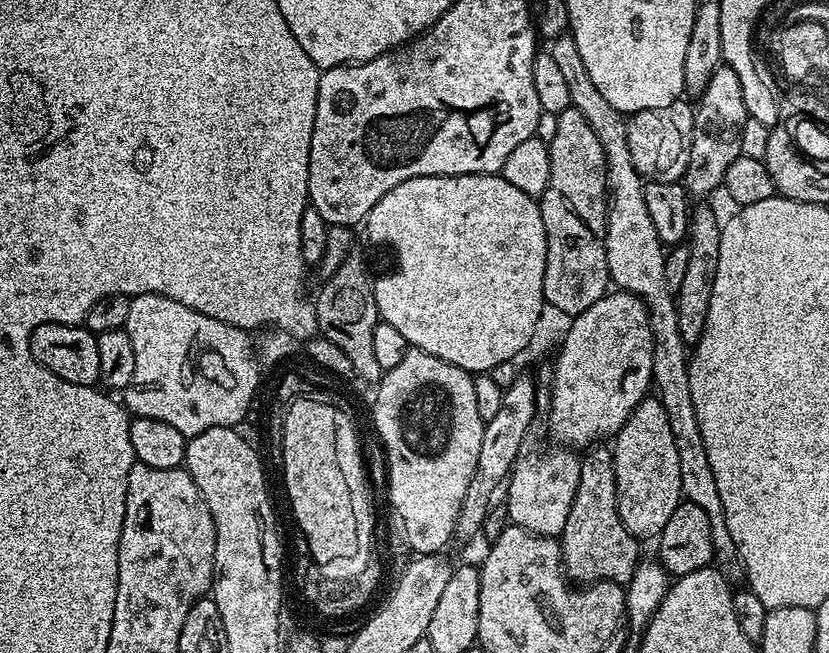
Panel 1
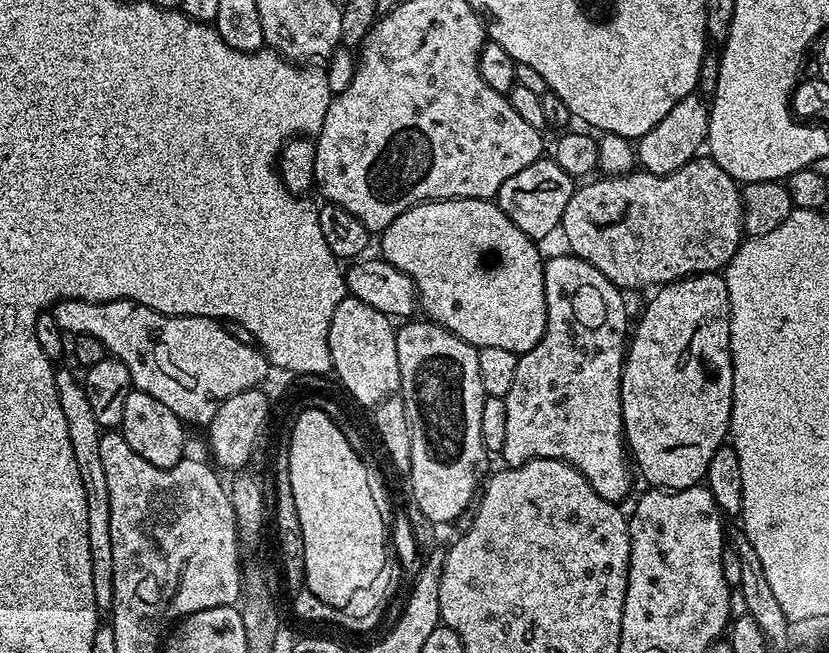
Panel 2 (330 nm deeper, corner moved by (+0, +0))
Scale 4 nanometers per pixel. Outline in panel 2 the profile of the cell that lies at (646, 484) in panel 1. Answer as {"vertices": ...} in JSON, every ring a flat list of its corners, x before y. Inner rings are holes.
{"vertices":[[702,272,699,276,686,276,683,280,674,280,670,284,657,287,651,293,652,301,644,308,640,321,635,321,630,343,624,358,624,373,620,376,620,401,624,419,624,438,626,447,634,461,634,468,649,480,656,490,675,490,677,488,695,488,707,477,710,458,729,439,728,427,732,413,732,391,734,374,732,373,732,355,730,354,730,298,726,290,723,275,715,272]]}

